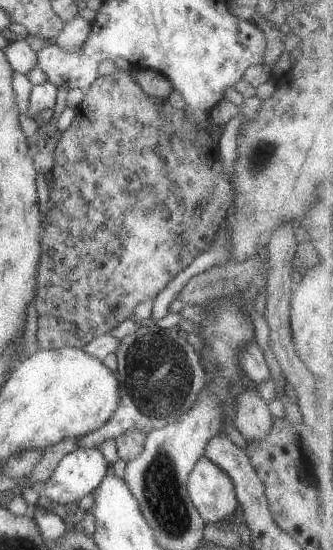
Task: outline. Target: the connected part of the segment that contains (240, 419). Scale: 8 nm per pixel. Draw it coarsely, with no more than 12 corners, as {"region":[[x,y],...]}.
{"region":[[258,391],[238,396],[233,421],[250,443],[264,440],[274,417]]}

